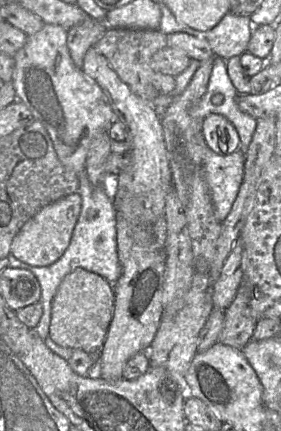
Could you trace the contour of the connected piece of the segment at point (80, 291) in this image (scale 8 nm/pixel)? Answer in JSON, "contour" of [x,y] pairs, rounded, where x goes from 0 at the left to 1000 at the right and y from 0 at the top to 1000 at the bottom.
{"contour":[[[270,622],[214,657],[185,698],[171,780],[210,803],[356,821],[402,735],[409,684],[402,659],[299,622]]]}

